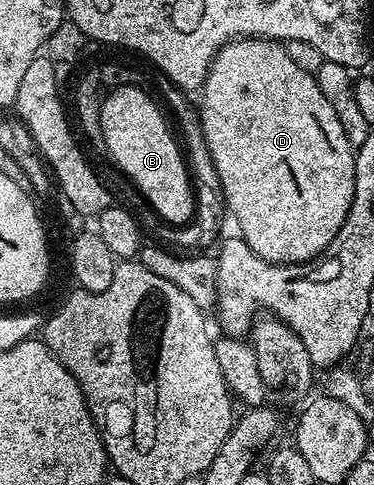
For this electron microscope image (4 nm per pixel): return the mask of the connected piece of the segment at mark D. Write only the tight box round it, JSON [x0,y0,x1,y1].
[200,36,355,264]

